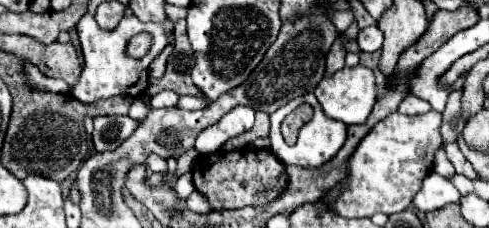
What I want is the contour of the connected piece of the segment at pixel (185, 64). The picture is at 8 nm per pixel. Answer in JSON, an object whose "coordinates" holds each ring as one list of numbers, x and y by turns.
{"coordinates":[[181,19,175,25,175,45,173,45,173,53,167,59,167,71,160,79,150,79,146,90,147,95,153,96,163,89,171,89,178,95,203,97,203,93,191,81,193,61,195,61,195,57,193,57,193,49,191,49,189,37,187,37,185,19]]}

